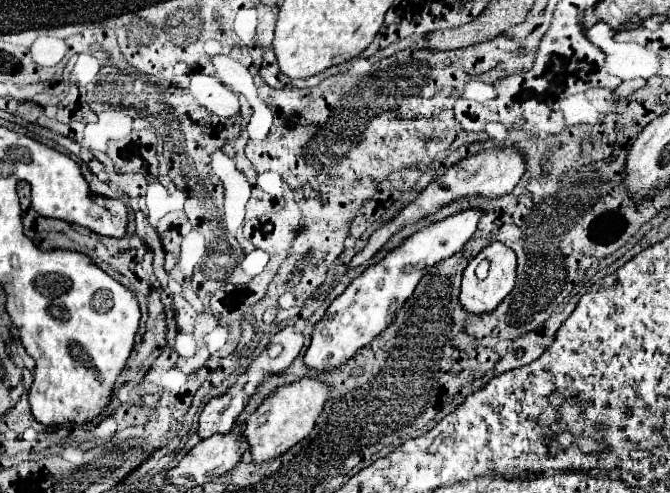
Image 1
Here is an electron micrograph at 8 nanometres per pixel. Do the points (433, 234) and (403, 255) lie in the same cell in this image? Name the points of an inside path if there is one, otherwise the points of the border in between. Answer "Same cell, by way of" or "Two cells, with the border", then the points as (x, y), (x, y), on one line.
Same cell, by way of (420, 250)

